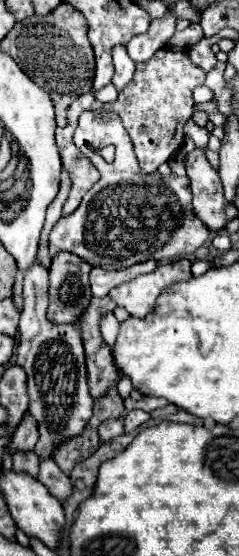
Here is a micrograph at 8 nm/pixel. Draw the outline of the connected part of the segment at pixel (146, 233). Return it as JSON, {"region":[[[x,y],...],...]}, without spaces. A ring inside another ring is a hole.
{"region":[[[84,111],[80,115],[78,129],[74,133],[76,147],[98,167],[100,181],[92,185],[92,189],[84,195],[78,209],[70,215],[64,215],[56,221],[56,225],[50,231],[50,255],[54,257],[58,251],[70,251],[88,261],[92,267],[102,269],[122,269],[130,267],[134,263],[142,263],[152,259],[170,259],[180,255],[194,253],[206,239],[208,231],[206,225],[192,213],[192,193],[190,193],[190,181],[188,177],[148,177],[138,171],[136,167],[136,155],[132,149],[132,141],[116,113],[96,113],[96,111]],[[106,145],[116,147],[116,159],[112,163],[106,163],[100,155],[100,149]]]}

